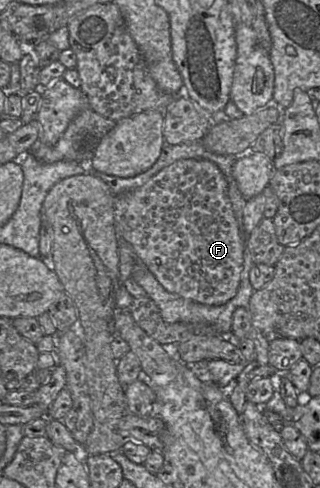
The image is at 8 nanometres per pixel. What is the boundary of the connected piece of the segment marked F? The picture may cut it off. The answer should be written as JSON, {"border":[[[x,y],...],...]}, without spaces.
{"border":[[[182,159],[163,168],[144,185],[134,190],[115,195],[114,200],[114,227],[117,237],[121,241],[129,243],[137,257],[171,293],[178,294],[183,298],[193,300],[206,305],[223,305],[231,300],[238,291],[240,277],[243,270],[244,250],[246,246],[238,221],[232,209],[228,196],[228,183],[216,164],[206,159]]]}

